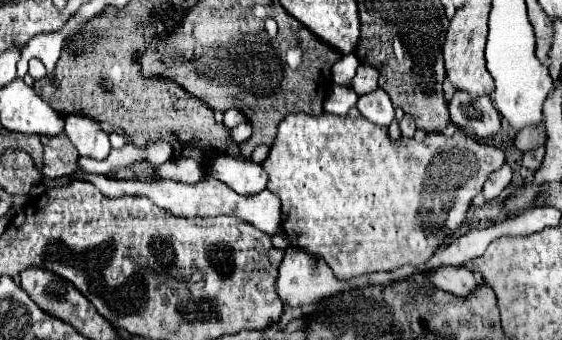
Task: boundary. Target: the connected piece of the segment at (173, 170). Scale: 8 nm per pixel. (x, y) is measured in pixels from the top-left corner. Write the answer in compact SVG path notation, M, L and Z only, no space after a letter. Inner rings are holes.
M177 159L177 161L167 161L161 167L157 167L159 175L175 179L179 183L199 183L205 179L206 173L199 161L195 159Z

